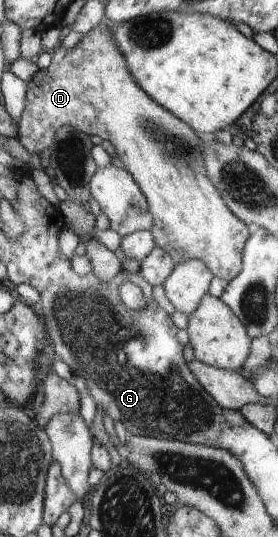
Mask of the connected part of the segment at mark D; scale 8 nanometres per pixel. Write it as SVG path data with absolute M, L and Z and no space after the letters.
M108 23L94 27L72 51L64 51L60 45L52 53L51 65L47 69L39 70L27 84L26 107L17 127L18 140L30 154L41 154L45 149L49 149L56 131L65 126L75 127L90 137L98 136L102 140L110 141L116 150L117 158L136 179L145 196L153 218L153 228L150 231L155 245L168 253L176 265L189 260L199 260L213 271L214 276L226 282L234 280L241 270L245 244L256 228L242 222L225 205L220 191L209 177L209 171L204 169L204 154L200 143L205 136L198 137L192 126L181 121L146 93L146 89L129 70L126 57Z

